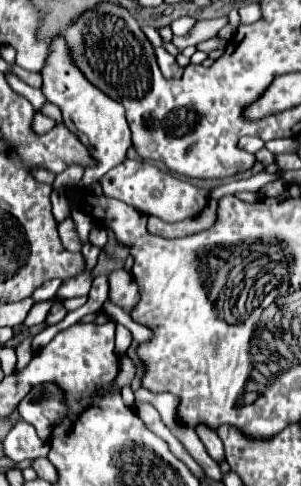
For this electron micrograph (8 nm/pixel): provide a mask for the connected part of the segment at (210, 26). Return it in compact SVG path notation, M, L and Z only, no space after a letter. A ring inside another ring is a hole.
M227 16L199 21L186 37L174 35L171 42L182 52L188 46L196 46L201 41L215 37L219 30L227 24Z

